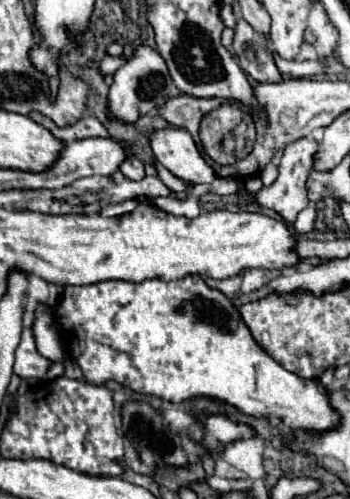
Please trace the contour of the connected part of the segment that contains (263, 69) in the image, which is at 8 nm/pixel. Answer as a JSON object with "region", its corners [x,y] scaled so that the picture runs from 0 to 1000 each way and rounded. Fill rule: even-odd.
{"region":[[[677,38],[666,74],[666,110],[683,134],[740,166],[803,162],[803,146],[780,126],[763,70],[734,66],[700,38]]]}

